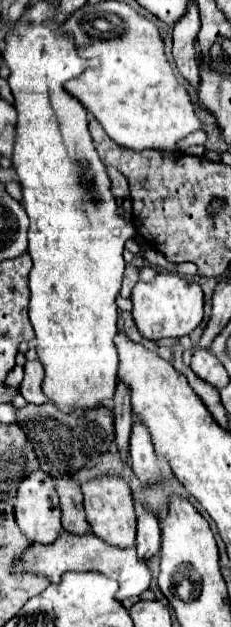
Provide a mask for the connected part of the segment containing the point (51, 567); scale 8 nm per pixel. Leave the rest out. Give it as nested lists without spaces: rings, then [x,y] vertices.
[[[63,532],[53,544],[31,544],[31,548],[27,550],[27,554],[23,556],[23,564],[21,568],[27,568],[31,572],[37,574],[45,574],[51,582],[59,582],[61,574],[67,570],[75,570],[75,572],[85,572],[85,570],[97,570],[103,572],[109,578],[115,578],[119,582],[119,590],[115,594],[115,598],[121,602],[125,598],[131,596],[139,596],[141,592],[145,592],[151,584],[151,568],[145,560],[137,558],[135,546],[131,548],[111,548],[109,544],[105,544],[103,540],[99,540],[95,534],[71,534],[71,532]]]

